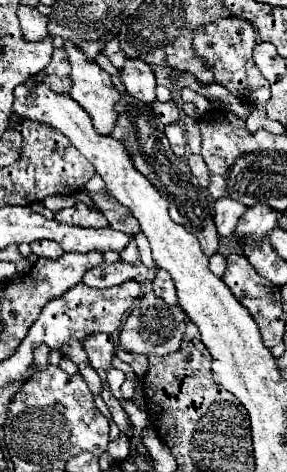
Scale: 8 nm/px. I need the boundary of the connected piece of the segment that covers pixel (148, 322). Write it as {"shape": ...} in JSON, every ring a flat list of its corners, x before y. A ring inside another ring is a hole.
{"shape":[[149,292,137,300,131,316,125,320,119,334,119,344,125,352,165,356,179,350,185,336,185,328,187,328,187,314,181,310,181,306,169,306,159,296]]}

